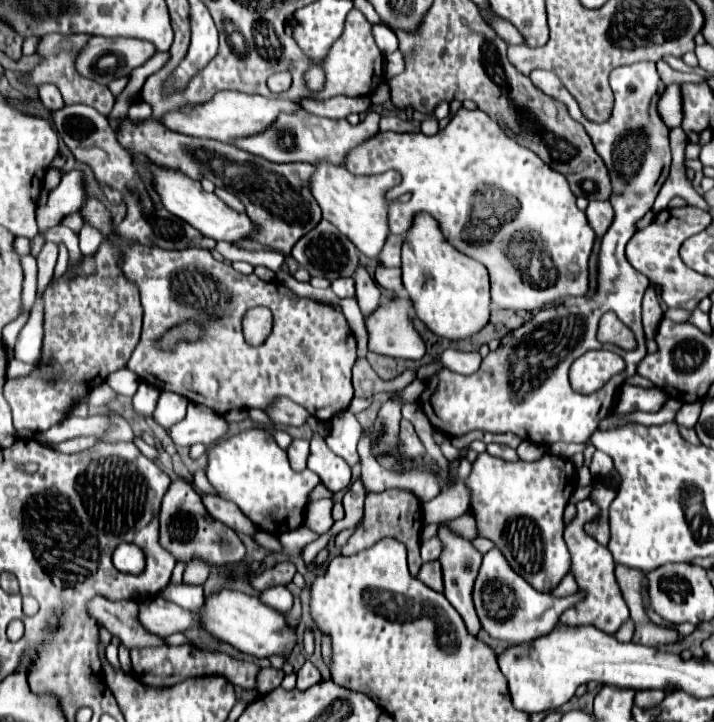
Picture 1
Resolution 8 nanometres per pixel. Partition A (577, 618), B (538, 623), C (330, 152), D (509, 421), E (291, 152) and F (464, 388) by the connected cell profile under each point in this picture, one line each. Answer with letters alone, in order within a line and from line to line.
A
B
C E
D F

